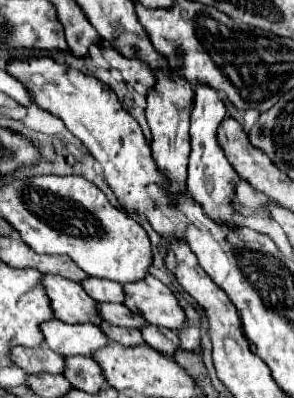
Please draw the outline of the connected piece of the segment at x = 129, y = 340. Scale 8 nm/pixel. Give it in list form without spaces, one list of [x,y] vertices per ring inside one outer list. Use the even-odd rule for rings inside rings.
[[[107,321],[101,323],[101,329],[103,333],[113,339],[115,343],[121,343],[125,347],[137,347],[137,345],[145,345],[141,333],[137,329],[123,329],[123,327],[115,327],[115,325],[109,325]]]

